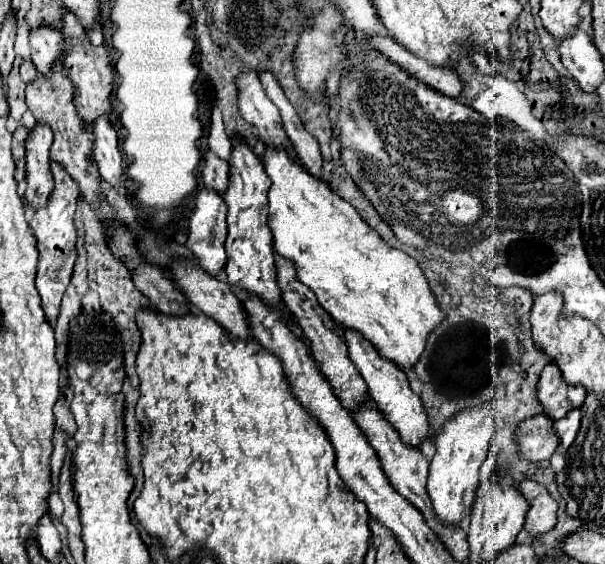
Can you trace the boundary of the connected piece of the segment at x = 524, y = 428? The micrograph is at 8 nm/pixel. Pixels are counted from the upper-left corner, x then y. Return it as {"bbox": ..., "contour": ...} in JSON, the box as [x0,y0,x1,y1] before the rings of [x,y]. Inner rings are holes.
{"bbox":[516,413,560,461],"contour":[[[544,413],[524,421],[518,427],[516,437],[520,443],[520,453],[528,461],[550,459],[560,445],[560,439],[552,429],[552,419]]]}

